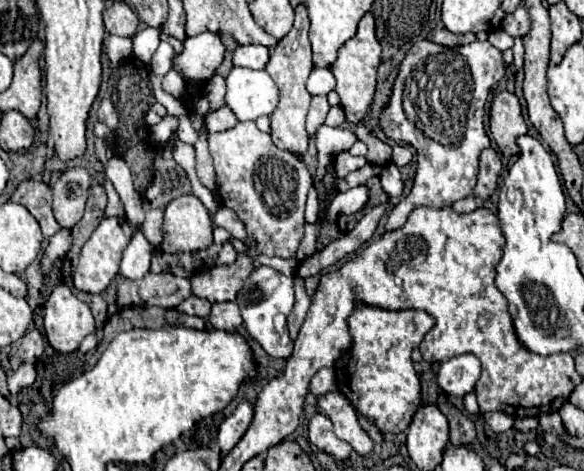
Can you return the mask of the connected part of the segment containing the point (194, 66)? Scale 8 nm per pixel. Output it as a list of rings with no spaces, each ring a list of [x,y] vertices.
[[[203,32],[195,38],[187,38],[183,42],[183,50],[173,56],[173,70],[179,72],[183,80],[187,80],[187,110],[195,106],[197,94],[205,94],[205,84],[223,62],[223,52],[225,46],[219,34]]]

